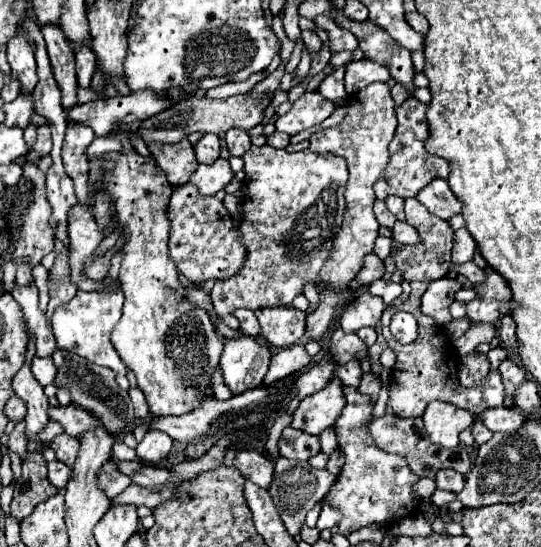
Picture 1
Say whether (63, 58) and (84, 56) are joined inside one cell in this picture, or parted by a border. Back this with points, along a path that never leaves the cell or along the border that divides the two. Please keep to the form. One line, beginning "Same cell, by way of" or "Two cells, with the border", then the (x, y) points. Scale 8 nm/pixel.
Two cells, with the border (74, 49), (76, 79), (78, 82), (78, 87)

